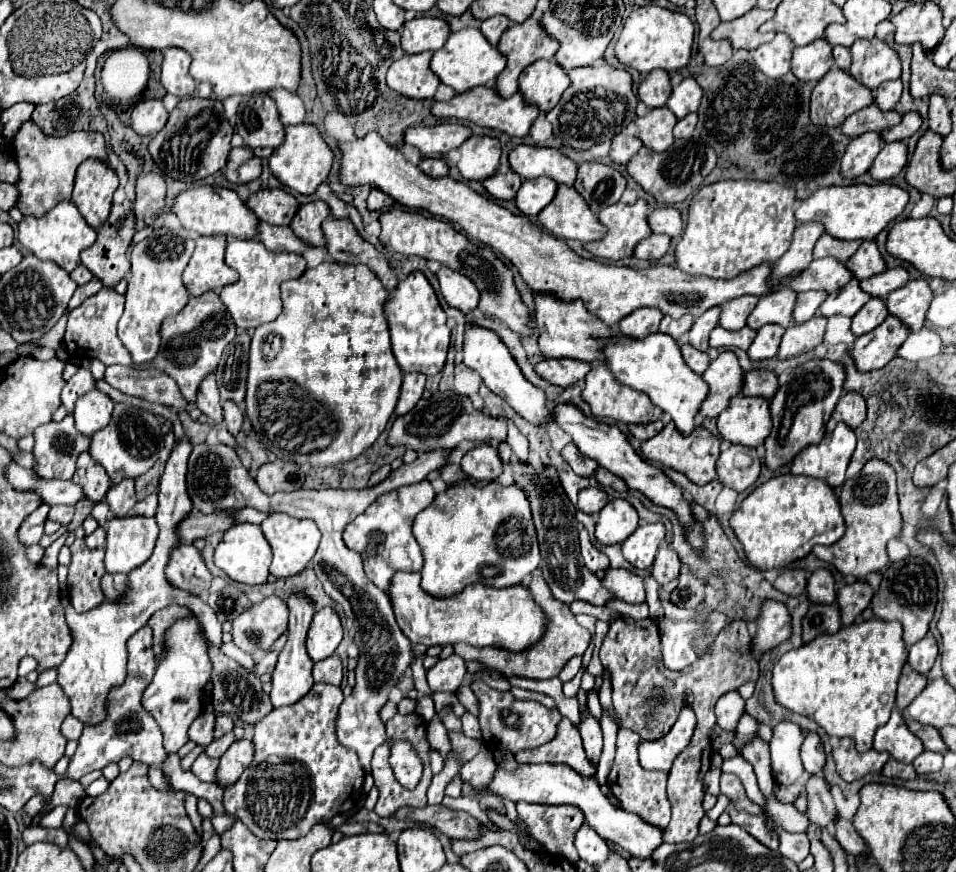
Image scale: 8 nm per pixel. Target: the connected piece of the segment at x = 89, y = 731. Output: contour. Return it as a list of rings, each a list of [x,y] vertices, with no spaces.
[[[141,627],[129,641],[129,665],[127,665],[127,679],[123,685],[113,687],[107,695],[105,705],[105,719],[99,723],[87,723],[83,729],[83,735],[79,739],[79,747],[75,755],[71,757],[71,765],[67,769],[67,777],[79,779],[85,773],[91,773],[95,769],[103,769],[109,763],[117,763],[121,757],[131,755],[135,761],[143,761],[147,765],[157,767],[161,759],[165,759],[167,751],[163,749],[161,741],[161,729],[155,721],[155,717],[143,707],[141,697],[145,687],[151,683],[151,677],[155,673],[155,653],[153,653],[153,639],[151,639],[151,627]]]

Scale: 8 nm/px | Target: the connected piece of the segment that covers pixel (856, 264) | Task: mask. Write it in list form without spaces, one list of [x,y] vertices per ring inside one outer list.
[[[863,241],[851,259],[847,259],[847,267],[853,271],[857,279],[867,279],[887,269],[885,259],[875,241]]]

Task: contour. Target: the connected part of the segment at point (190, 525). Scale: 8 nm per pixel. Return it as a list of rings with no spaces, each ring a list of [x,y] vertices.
[[[193,509],[177,527],[175,533],[183,543],[193,543],[199,537],[209,537],[211,533],[225,531],[233,525],[233,521],[227,515],[205,515],[197,509]]]

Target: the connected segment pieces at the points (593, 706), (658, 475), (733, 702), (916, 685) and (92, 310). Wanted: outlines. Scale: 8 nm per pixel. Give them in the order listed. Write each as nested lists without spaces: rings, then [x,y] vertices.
[[[591,689],[587,692],[587,705],[591,713],[601,721],[602,707],[599,702],[599,694],[596,690]]]
[[[559,403],[551,409],[551,417],[553,421],[565,431],[571,435],[573,443],[577,445],[577,449],[587,455],[589,459],[595,459],[601,467],[605,467],[607,471],[615,473],[617,477],[621,477],[627,487],[631,489],[637,489],[641,493],[645,493],[653,503],[657,505],[663,505],[663,507],[669,507],[677,513],[679,521],[687,527],[687,539],[691,541],[693,547],[701,547],[703,545],[703,537],[701,537],[701,527],[699,523],[695,523],[695,519],[691,517],[691,511],[689,511],[689,501],[685,499],[685,493],[681,487],[673,485],[663,473],[659,467],[655,467],[653,463],[645,463],[637,453],[635,449],[631,447],[631,443],[627,441],[627,437],[619,431],[619,427],[615,425],[607,425],[607,423],[601,423],[601,421],[595,421],[595,419],[589,419],[577,405],[573,403]]]
[[[729,691],[719,697],[715,705],[715,715],[717,715],[717,725],[721,729],[733,731],[737,727],[737,721],[745,709],[745,699],[737,691]]]
[[[905,665],[897,687],[897,707],[903,711],[925,687],[927,687],[927,677]]]
[[[103,287],[99,293],[95,293],[93,297],[85,299],[79,307],[75,307],[69,315],[69,323],[63,339],[69,355],[97,357],[105,365],[113,365],[113,363],[133,365],[131,359],[127,359],[127,351],[117,337],[117,321],[123,315],[123,303],[125,303],[123,295],[119,295],[113,287]]]

